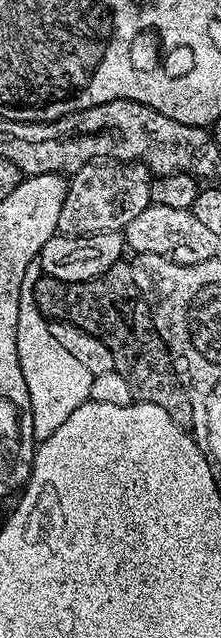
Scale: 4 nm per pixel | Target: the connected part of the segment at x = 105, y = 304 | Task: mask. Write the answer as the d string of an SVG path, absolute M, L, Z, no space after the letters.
M126 260L118 261L105 275L88 281L69 283L46 275L33 286L33 304L51 321L67 321L70 325L89 331L109 351L113 351L115 370L129 383L135 401L153 403L169 411L173 423L190 426L193 408L185 389L175 374L167 344L155 330L151 318L151 307L133 279L133 271Z

